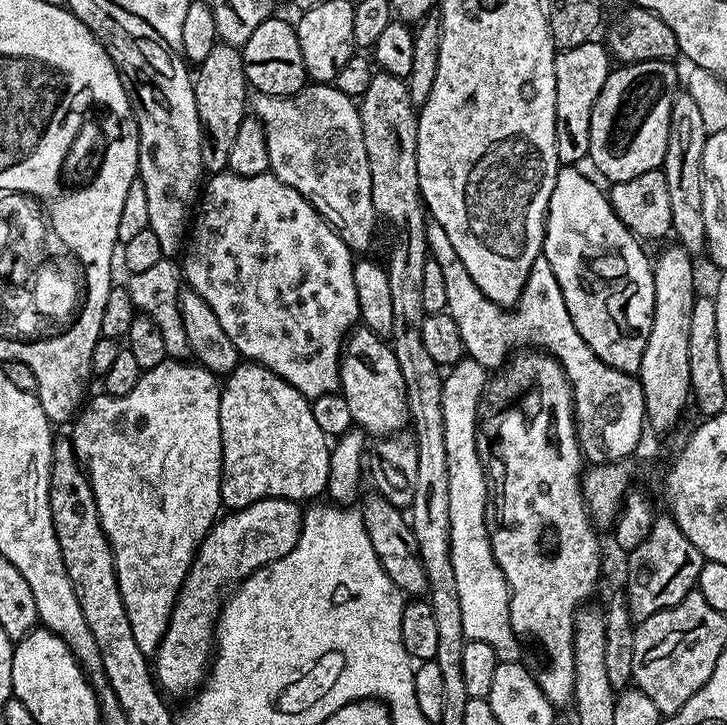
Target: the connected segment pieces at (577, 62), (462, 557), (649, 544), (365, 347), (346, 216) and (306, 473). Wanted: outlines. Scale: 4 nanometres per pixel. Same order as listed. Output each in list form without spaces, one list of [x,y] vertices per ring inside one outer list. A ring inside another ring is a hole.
[[[590,39],[576,48],[556,53],[554,82],[556,83],[556,153],[561,165],[576,166],[590,150],[590,114],[610,71],[610,53],[603,43]]]
[[[471,358],[457,361],[444,376],[442,406],[450,478],[450,558],[454,578],[458,582],[458,598],[464,606],[467,639],[494,646],[494,654],[501,662],[516,662],[521,659],[522,645],[510,626],[508,583],[492,553],[488,480],[484,477],[484,464],[480,461],[482,444],[478,439],[478,413],[484,389],[489,383],[489,369]]]
[[[671,514],[657,515],[650,526],[650,534],[633,552],[627,553],[628,589],[622,593],[628,605],[628,613],[633,621],[639,622],[666,610],[670,606],[678,606],[696,588],[698,574],[702,574],[704,556],[682,534],[678,522],[674,522]]]
[[[357,327],[347,337],[340,358],[340,392],[350,406],[353,425],[373,437],[393,435],[409,423],[406,382],[402,382],[398,358],[391,343],[385,337],[375,336],[369,328]]]
[[[308,82],[305,83],[301,92],[296,92],[292,96],[253,95],[250,100],[250,108],[254,113],[255,119],[259,120],[262,127],[264,127],[266,150],[270,154],[268,166],[272,175],[278,177],[282,182],[286,182],[286,186],[294,186],[294,190],[298,190],[298,194],[302,194],[302,198],[306,198],[310,202],[310,206],[314,206],[314,210],[318,210],[318,214],[322,219],[324,219],[330,227],[336,229],[336,233],[344,239],[346,246],[352,249],[353,253],[367,253],[364,251],[372,244],[372,235],[376,232],[378,217],[374,210],[374,194],[370,190],[370,162],[366,162],[366,141],[362,138],[362,118],[360,117],[357,101],[351,96],[342,94],[342,90],[338,90],[335,83],[318,84]]]
[[[240,362],[226,376],[220,393],[220,429],[222,430],[222,474],[220,502],[225,509],[245,508],[266,498],[305,502],[328,487],[330,474],[330,438],[318,427],[312,405],[278,374],[255,362]]]

